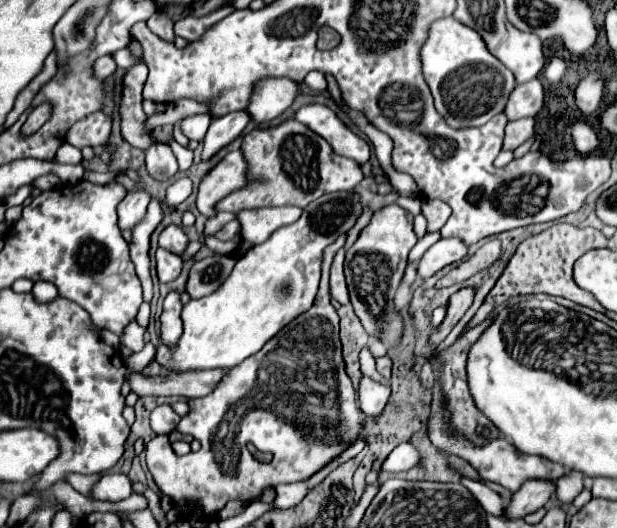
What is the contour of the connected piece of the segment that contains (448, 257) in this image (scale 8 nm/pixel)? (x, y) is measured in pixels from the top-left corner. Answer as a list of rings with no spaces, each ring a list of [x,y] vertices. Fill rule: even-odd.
[[[442,238],[434,246],[426,250],[426,254],[418,262],[418,276],[422,280],[434,276],[438,270],[442,270],[448,264],[460,262],[466,256],[468,248],[462,244],[462,240],[456,238]]]

